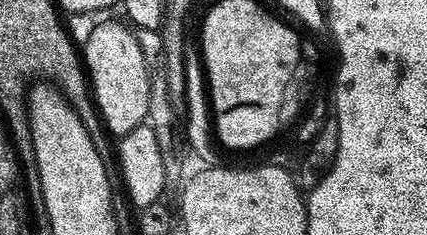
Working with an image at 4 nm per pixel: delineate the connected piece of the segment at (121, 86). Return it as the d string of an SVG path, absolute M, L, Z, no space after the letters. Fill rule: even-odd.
M126 23L123 24L99 24L88 34L83 48L81 44L81 60L89 77L94 107L99 107L108 130L115 138L129 134L129 130L148 119L151 82L151 73L142 57L136 33Z

